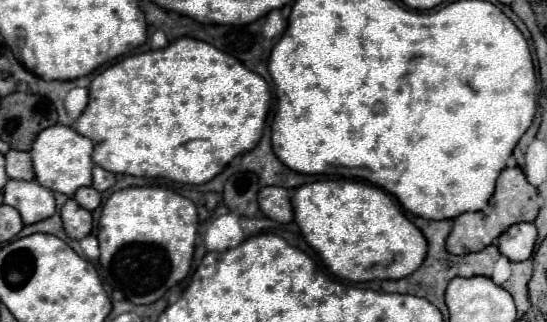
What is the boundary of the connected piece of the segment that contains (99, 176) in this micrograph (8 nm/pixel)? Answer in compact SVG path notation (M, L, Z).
M99 165L93 167L93 187L95 187L97 191L109 189L113 183L115 183L115 175L113 175L113 173L105 171L105 169L99 167Z

